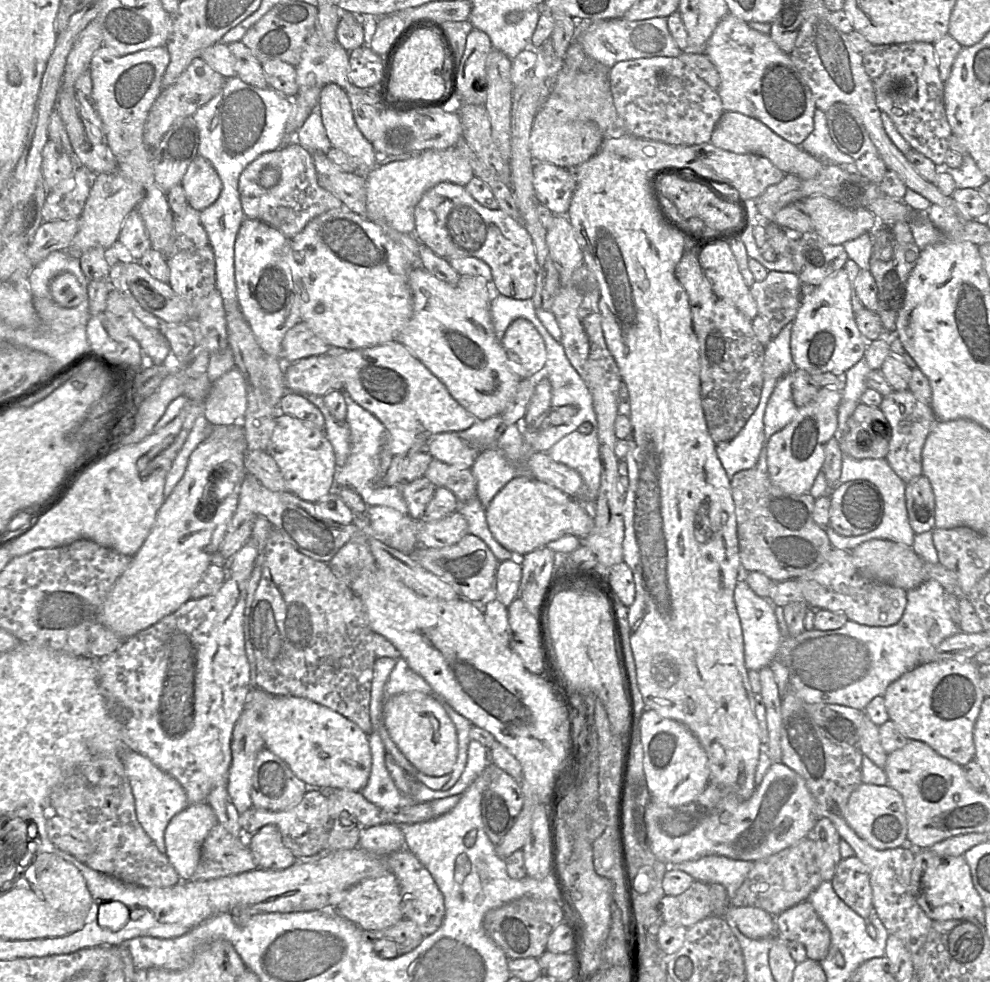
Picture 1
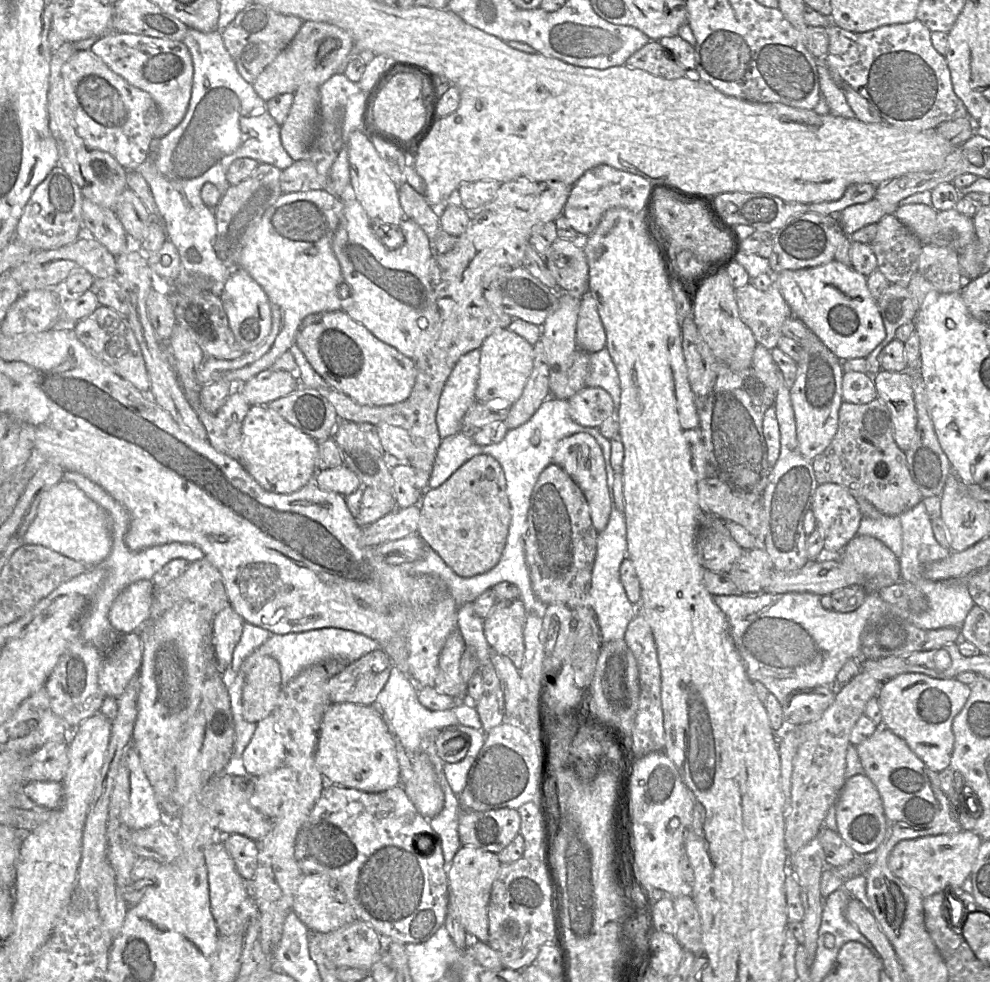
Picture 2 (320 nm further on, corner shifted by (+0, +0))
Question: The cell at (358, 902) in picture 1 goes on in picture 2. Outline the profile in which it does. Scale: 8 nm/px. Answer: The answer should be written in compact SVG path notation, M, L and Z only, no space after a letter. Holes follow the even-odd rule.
M304 874L298 885L293 911L311 932L328 933L357 919L340 885L325 874Z

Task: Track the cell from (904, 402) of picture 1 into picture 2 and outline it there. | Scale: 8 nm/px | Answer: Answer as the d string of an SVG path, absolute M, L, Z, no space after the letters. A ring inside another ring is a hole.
M880 370L873 378L877 399L883 402L893 424L896 445L906 452L912 445L917 425L911 373Z

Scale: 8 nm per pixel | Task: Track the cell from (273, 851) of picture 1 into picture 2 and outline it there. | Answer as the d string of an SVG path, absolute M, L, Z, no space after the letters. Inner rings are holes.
M230 834L224 836L222 843L234 860L240 876L248 884L251 883L258 866L257 842L240 834Z

